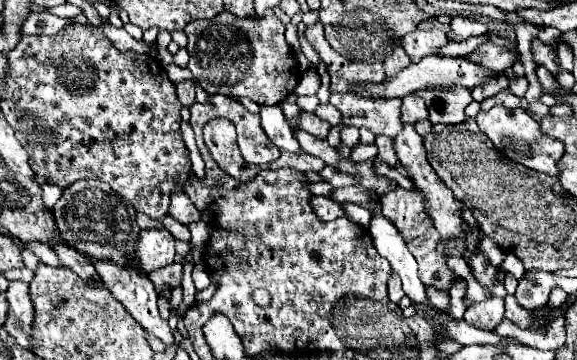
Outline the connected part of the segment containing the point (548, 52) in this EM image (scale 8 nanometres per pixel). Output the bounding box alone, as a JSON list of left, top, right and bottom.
[532,37,558,77]

